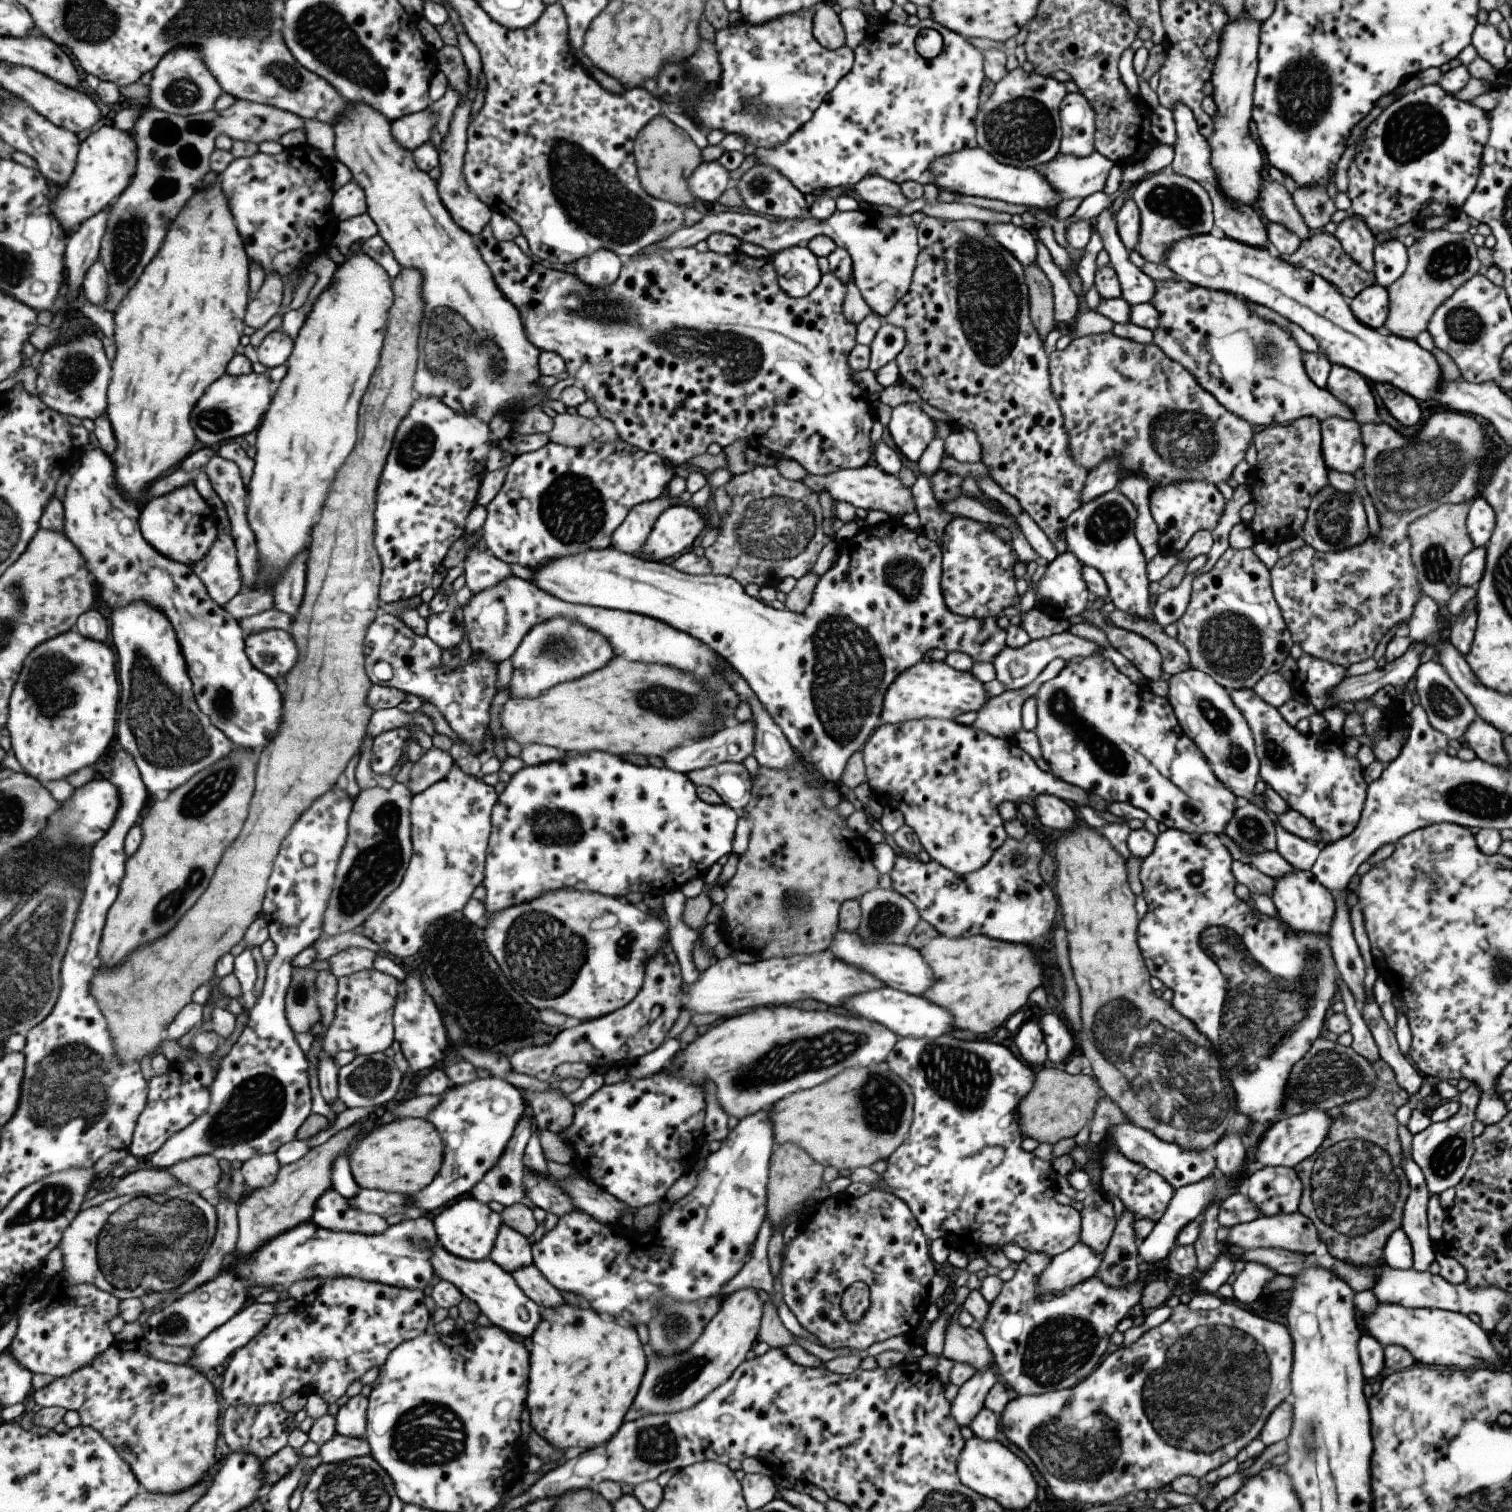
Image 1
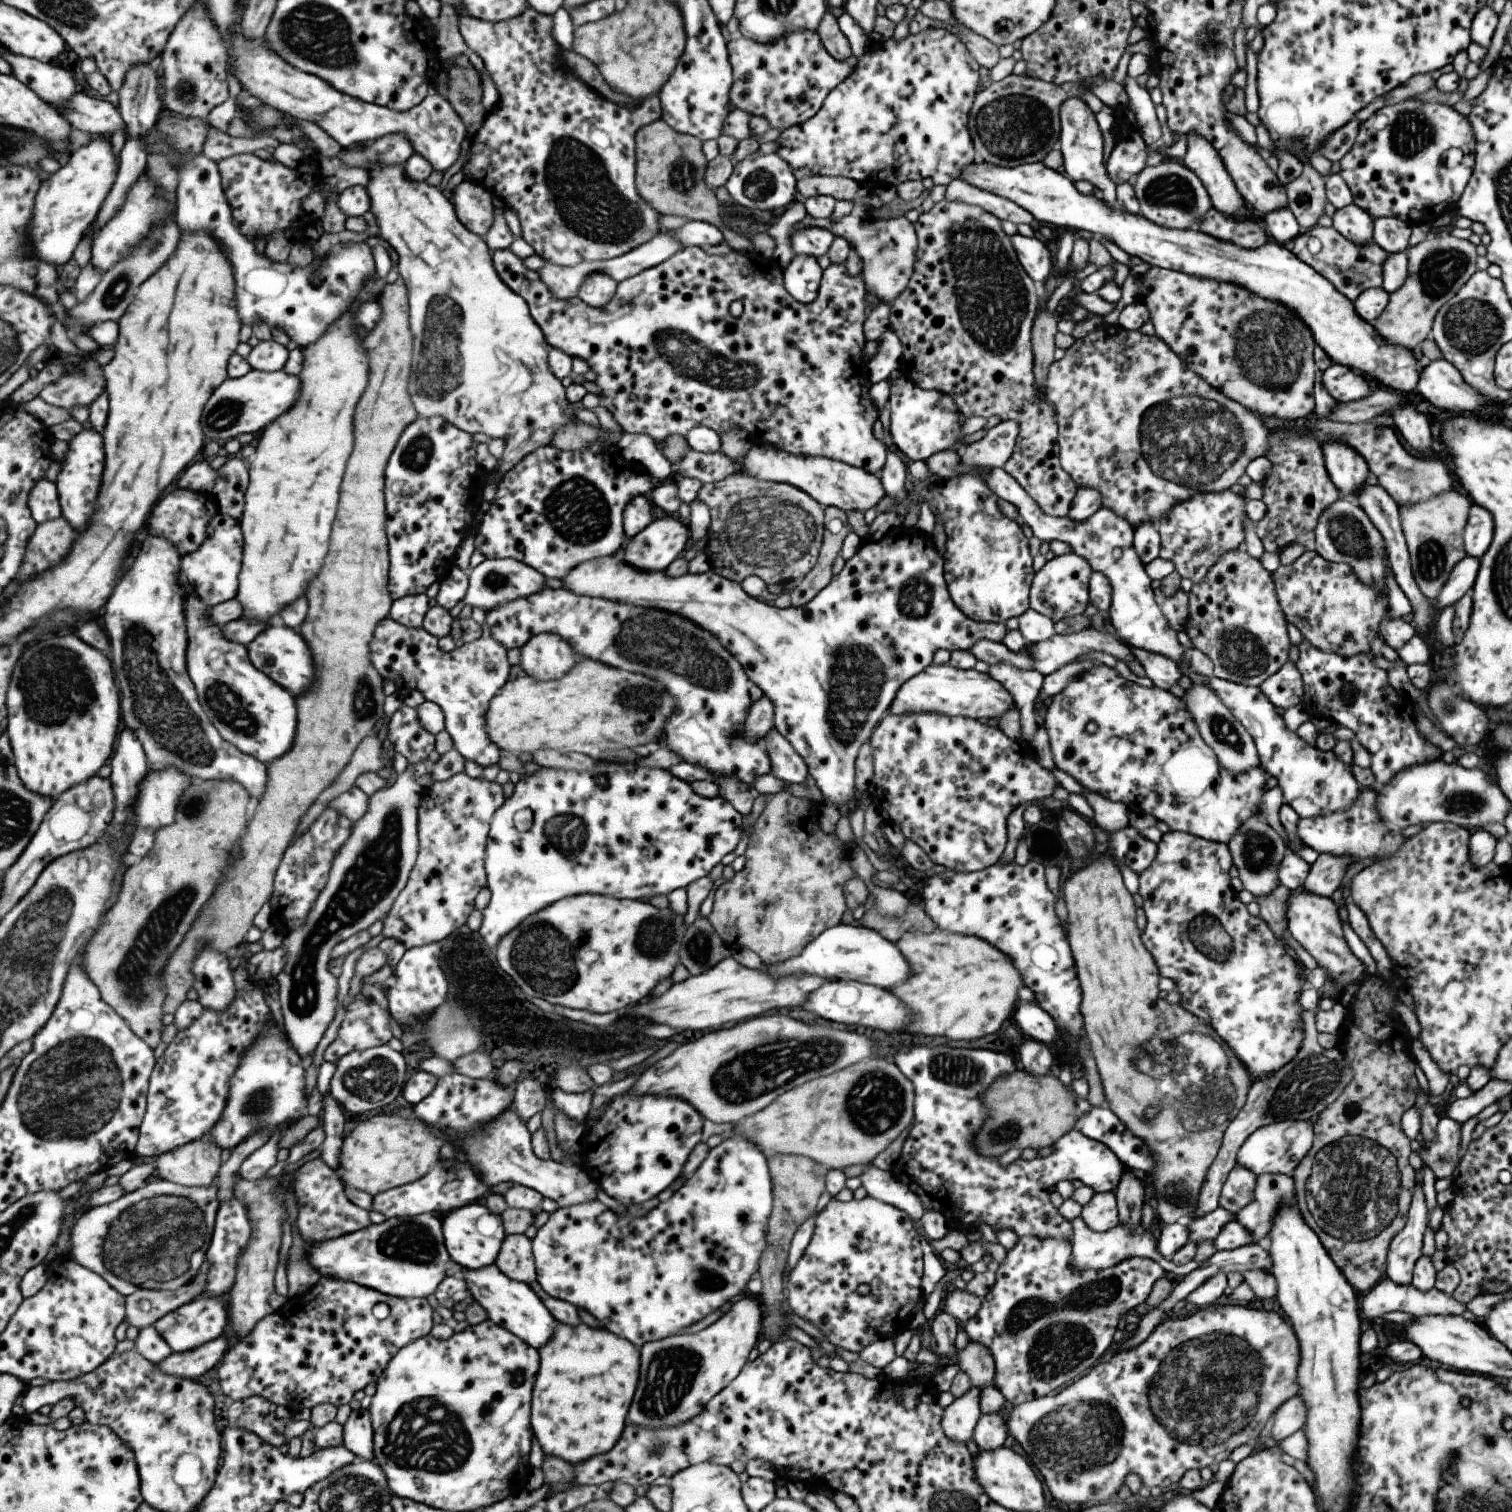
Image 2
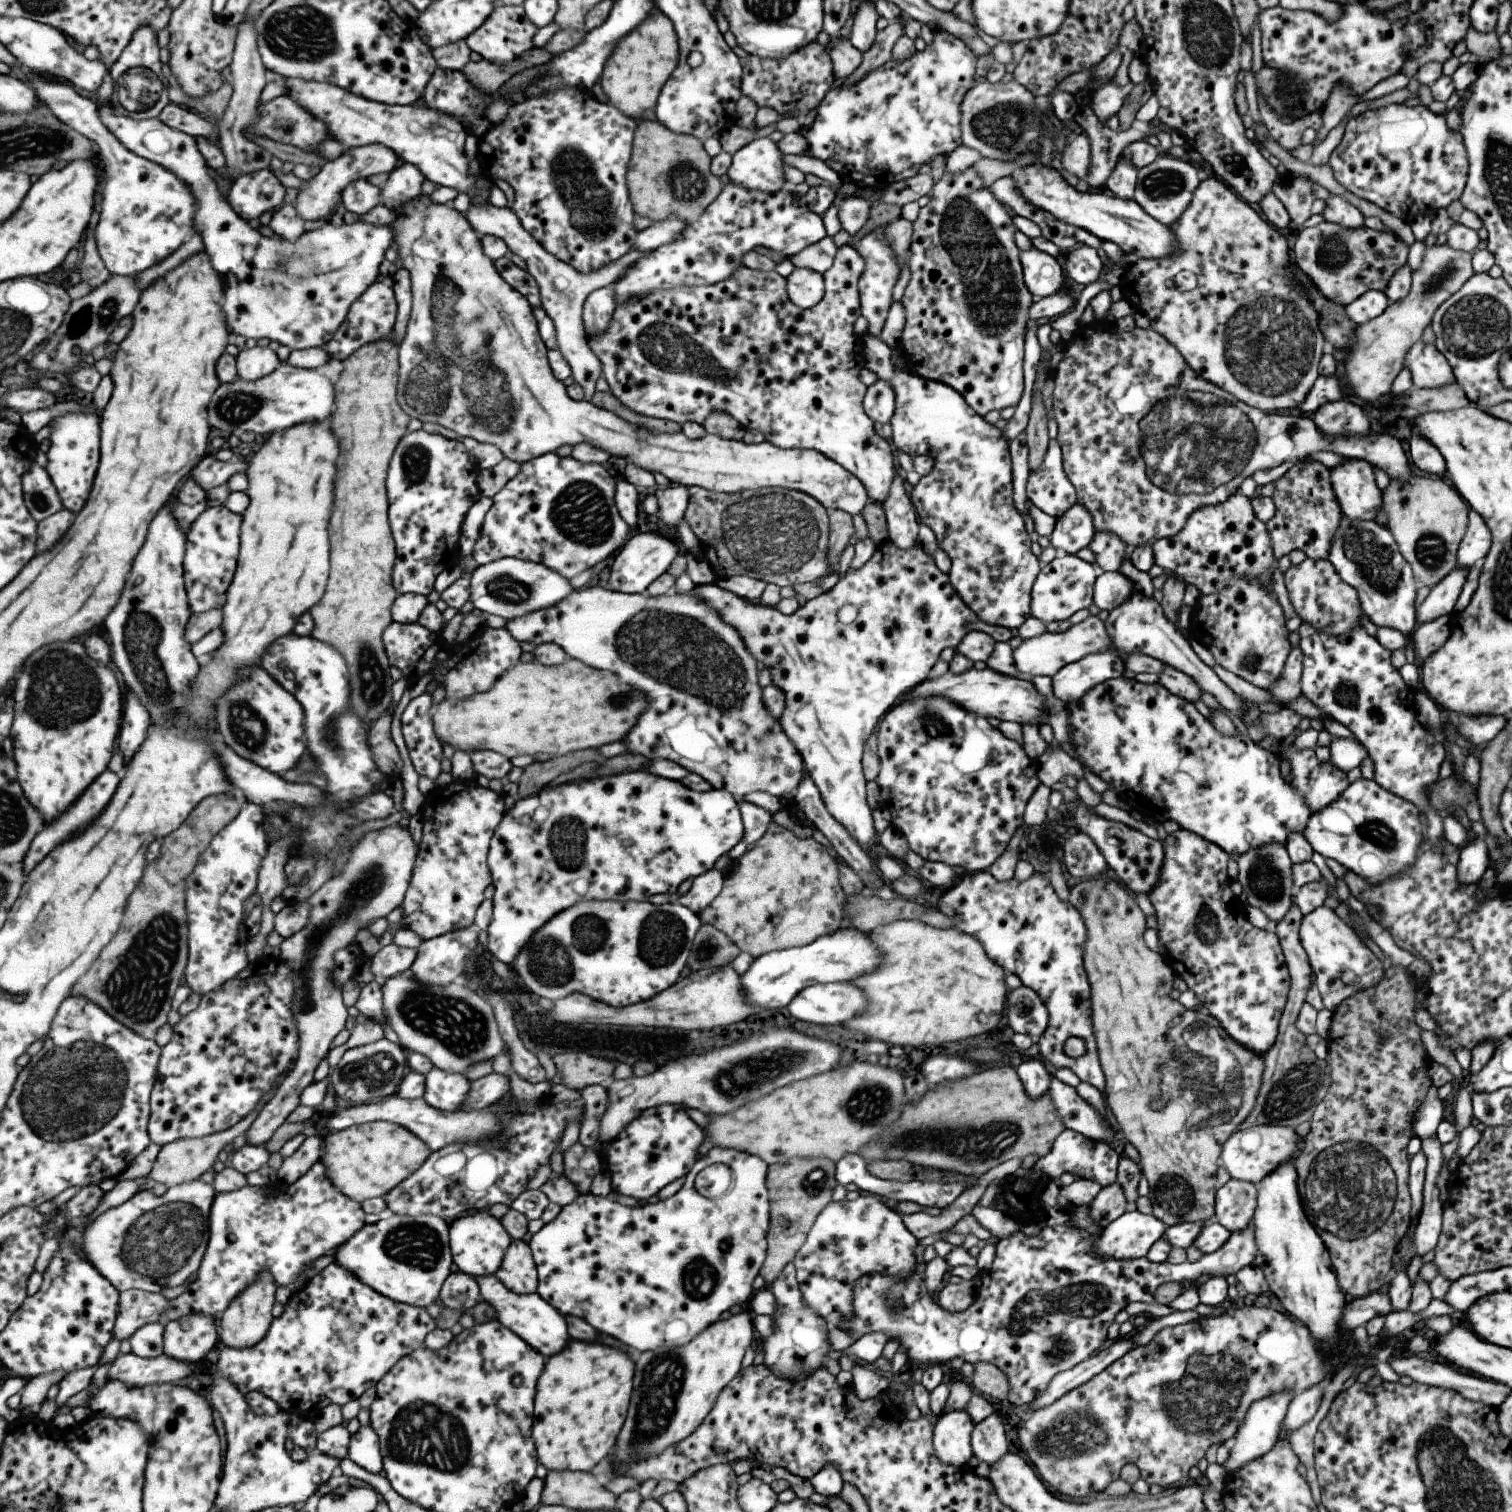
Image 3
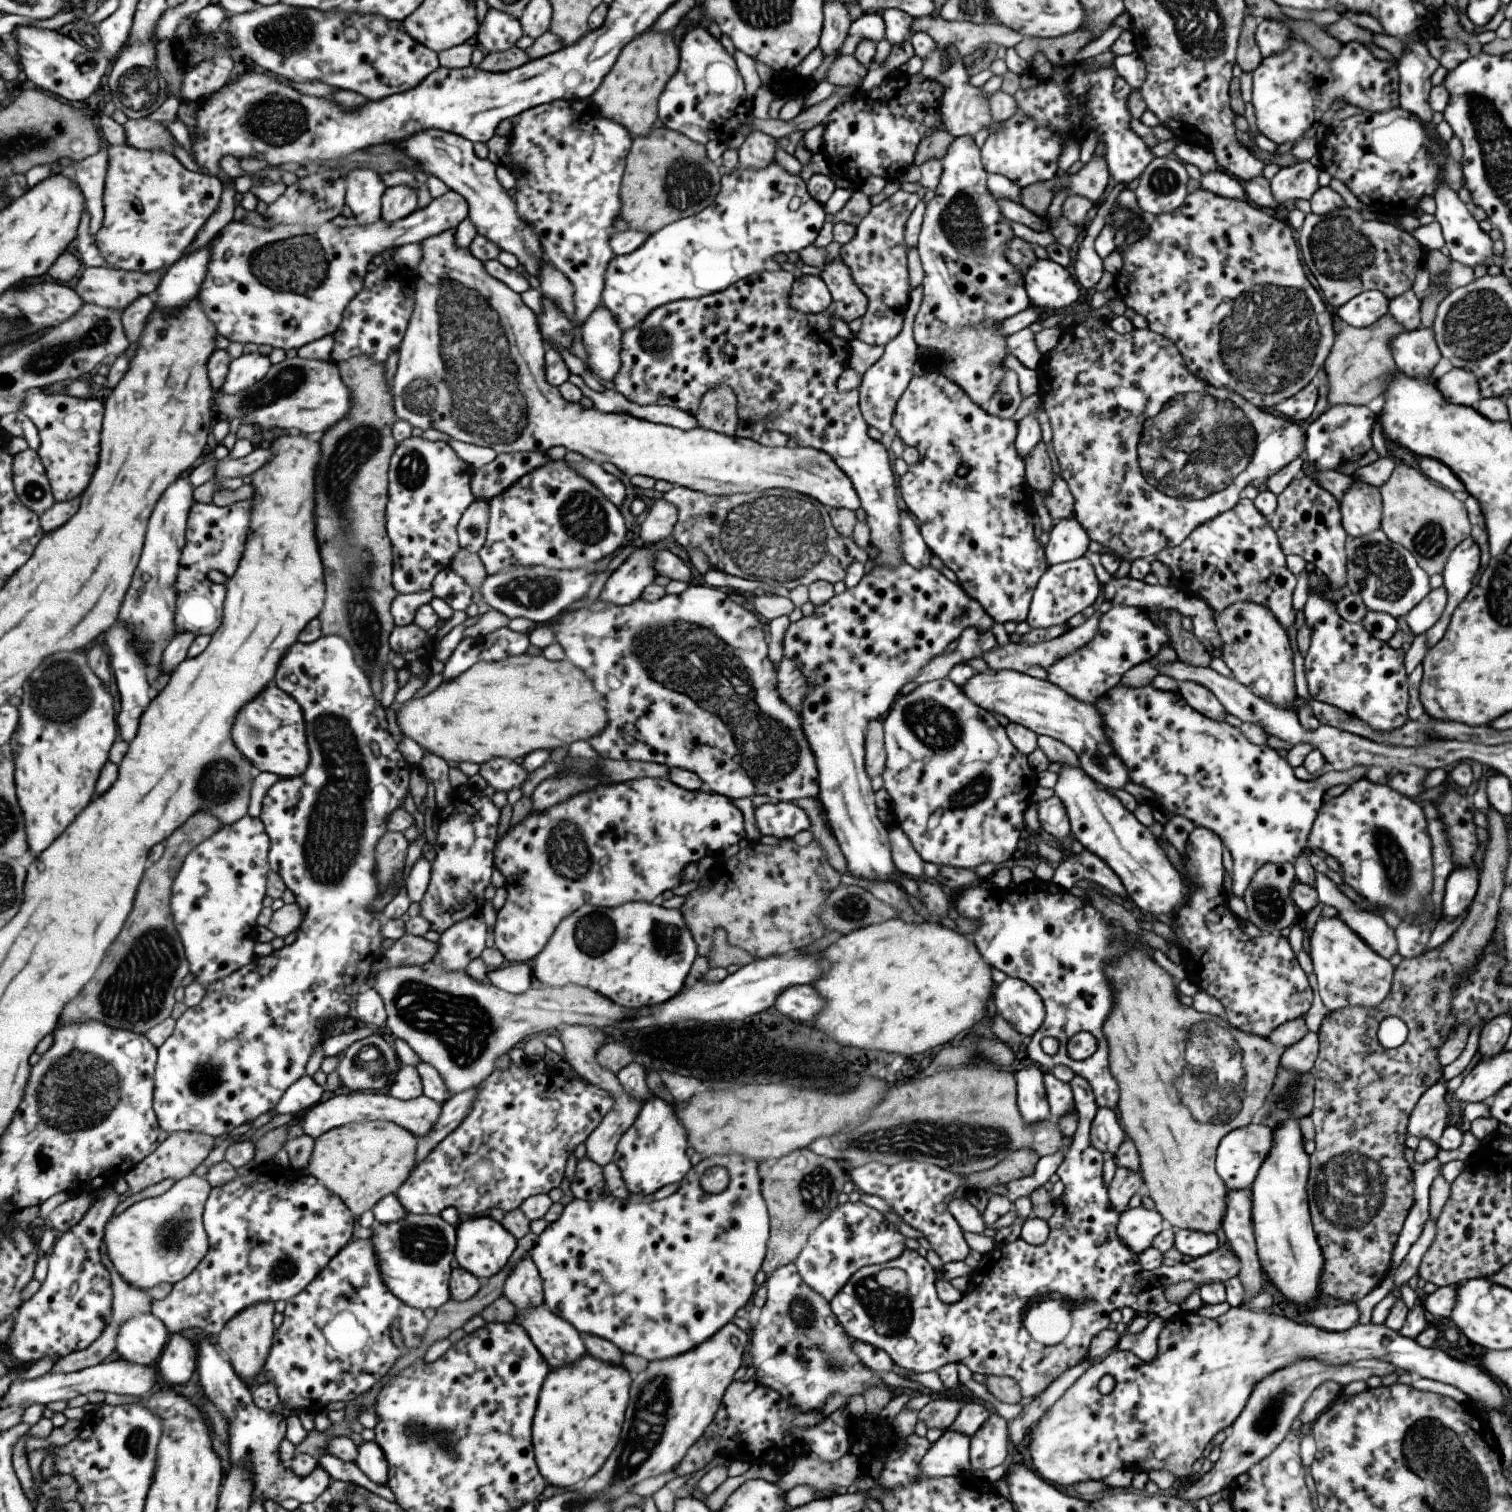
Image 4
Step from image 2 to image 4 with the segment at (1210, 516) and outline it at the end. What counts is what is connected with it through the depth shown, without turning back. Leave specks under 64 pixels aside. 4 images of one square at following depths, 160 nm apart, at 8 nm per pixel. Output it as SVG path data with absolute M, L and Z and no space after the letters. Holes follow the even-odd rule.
M1240 497L1229 510L1196 526L1181 544L1158 550L1152 560L1165 564L1175 580L1193 584L1190 595L1203 598L1214 612L1221 613L1237 601L1253 601L1266 606L1287 631L1294 622L1291 592L1295 575L1285 568L1285 554L1266 520L1252 500Z

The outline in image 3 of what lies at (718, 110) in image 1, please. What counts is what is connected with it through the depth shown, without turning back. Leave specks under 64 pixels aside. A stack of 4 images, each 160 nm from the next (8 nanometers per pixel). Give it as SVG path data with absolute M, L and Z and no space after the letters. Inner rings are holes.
M816 41L808 42L785 58L772 59L747 55L740 60L741 96L750 98L754 108L772 108L779 115L779 119L805 116L809 110L816 109L835 79L829 53L825 46L819 45Z

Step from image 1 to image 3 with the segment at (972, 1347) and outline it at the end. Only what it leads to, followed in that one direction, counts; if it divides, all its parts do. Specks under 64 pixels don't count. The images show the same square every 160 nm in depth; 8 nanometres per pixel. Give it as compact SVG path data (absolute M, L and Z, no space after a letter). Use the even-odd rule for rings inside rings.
M985 1361L972 1364L973 1372L970 1376L971 1384L987 1398L995 1400L1009 1400L1008 1384L1005 1375L994 1365Z

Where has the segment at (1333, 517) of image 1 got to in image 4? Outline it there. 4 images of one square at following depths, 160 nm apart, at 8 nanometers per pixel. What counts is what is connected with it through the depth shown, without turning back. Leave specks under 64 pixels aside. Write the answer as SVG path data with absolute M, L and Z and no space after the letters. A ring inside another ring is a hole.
M1379 528L1360 537L1348 535L1344 540L1346 556L1346 590L1357 592L1367 609L1397 618L1404 616L1429 591L1428 576L1417 566L1411 553L1391 542Z

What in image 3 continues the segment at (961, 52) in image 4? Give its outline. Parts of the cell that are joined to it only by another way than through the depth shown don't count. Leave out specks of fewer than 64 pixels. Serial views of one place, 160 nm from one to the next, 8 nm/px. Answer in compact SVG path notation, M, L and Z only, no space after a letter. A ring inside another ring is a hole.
M897 21L887 23L885 28L876 31L871 46L862 52L862 61L841 85L850 85L863 78L865 74L875 70L880 64L886 63L891 58L894 40L904 32Z

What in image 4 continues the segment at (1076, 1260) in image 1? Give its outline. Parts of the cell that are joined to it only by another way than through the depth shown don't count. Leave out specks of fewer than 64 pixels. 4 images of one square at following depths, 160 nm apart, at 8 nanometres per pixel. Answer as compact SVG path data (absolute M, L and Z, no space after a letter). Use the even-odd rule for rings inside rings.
M1130 1208L1120 1212L1115 1229L1118 1238L1135 1254L1151 1247L1153 1237L1165 1226L1162 1216L1153 1208Z

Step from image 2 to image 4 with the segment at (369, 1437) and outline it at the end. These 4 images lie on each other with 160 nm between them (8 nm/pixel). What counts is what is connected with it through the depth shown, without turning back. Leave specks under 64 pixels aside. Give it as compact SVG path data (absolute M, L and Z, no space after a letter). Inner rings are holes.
M363 1441L359 1446L356 1463L363 1472L377 1484L388 1485L390 1481L390 1462L386 1451L375 1441Z

